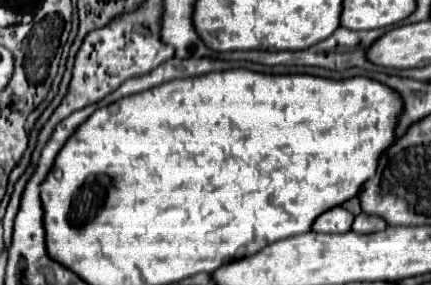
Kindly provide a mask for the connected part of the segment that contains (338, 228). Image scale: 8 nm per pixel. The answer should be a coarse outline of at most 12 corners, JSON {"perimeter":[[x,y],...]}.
{"perimeter":[[333,207],[313,223],[317,233],[351,231],[355,217]]}

